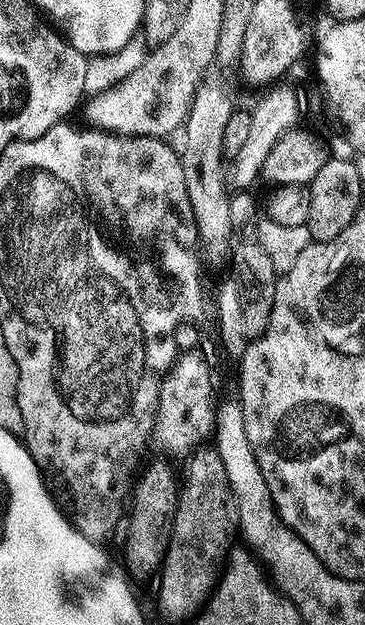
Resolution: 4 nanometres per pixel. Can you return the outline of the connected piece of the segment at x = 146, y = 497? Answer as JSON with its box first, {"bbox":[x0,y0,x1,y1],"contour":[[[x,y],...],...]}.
{"bbox":[121,462,180,583],"contour":[[[155,462],[139,478],[135,486],[135,503],[131,506],[131,519],[127,522],[127,535],[123,538],[121,565],[136,583],[158,575],[167,545],[171,539],[171,519],[175,517],[175,506],[179,503],[180,487],[177,476],[163,462]]]}

